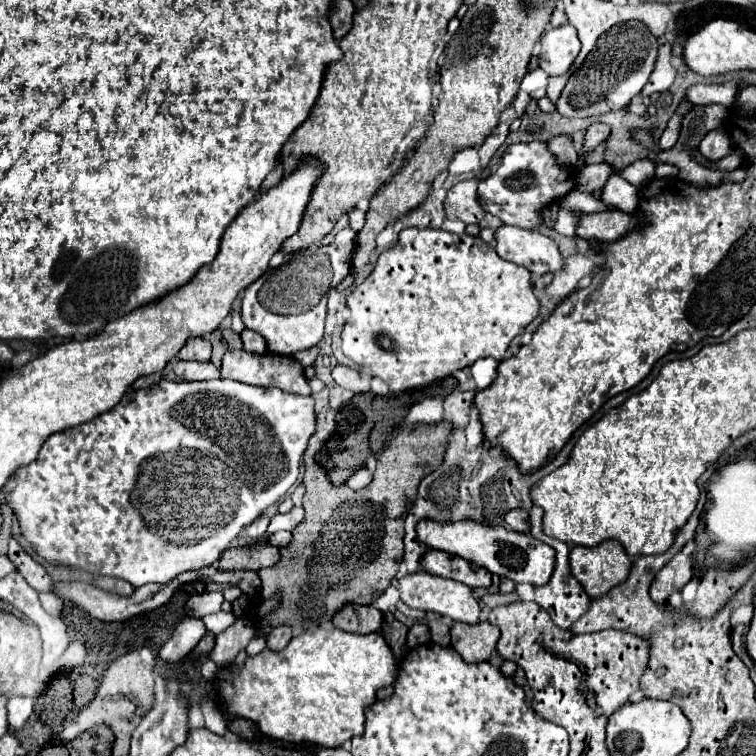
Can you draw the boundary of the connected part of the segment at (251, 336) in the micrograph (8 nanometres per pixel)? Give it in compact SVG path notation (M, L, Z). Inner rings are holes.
M245 330L241 334L241 340L243 340L243 350L247 350L247 352L255 352L255 354L265 354L267 352L265 340L257 332Z

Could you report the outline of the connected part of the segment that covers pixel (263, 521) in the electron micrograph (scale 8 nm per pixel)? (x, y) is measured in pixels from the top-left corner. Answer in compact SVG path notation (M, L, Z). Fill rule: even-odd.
M259 516L259 518L257 518L257 520L255 520L251 526L249 526L249 530L247 530L249 538L253 538L253 540L263 538L263 534L267 532L269 522L271 522L271 518L267 518L267 516Z

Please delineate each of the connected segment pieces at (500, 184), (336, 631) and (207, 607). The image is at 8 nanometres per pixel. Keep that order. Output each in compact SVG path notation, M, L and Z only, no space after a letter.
M521 142L511 144L505 150L501 166L489 174L485 180L479 180L479 202L481 208L493 216L497 216L503 224L537 228L541 226L539 210L551 202L561 200L565 194L573 190L575 170L565 170L555 164L555 158L547 150L545 142Z
M321 622L313 632L293 636L279 652L265 648L257 656L249 656L241 668L221 666L215 682L221 702L225 702L225 710L221 710L225 724L229 724L229 718L241 716L249 718L249 722L257 722L257 730L261 730L263 738L289 744L315 744L317 748L335 748L353 736L363 734L363 710L375 702L379 688L395 682L395 676L395 658L381 634L371 632L361 636L343 632L331 622Z
M203 592L193 595L193 598L187 602L187 610L189 610L189 616L201 618L205 614L219 612L221 604L223 604L221 592Z

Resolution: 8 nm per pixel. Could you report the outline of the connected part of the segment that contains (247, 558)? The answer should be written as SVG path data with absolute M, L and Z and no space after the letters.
M255 542L241 548L231 548L223 552L219 560L219 570L261 570L279 562L279 548L269 542Z

